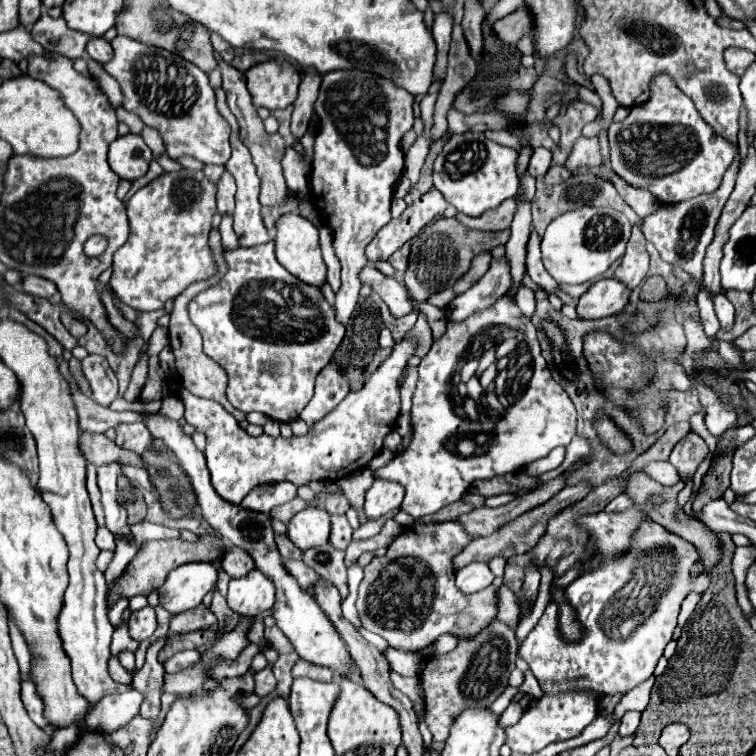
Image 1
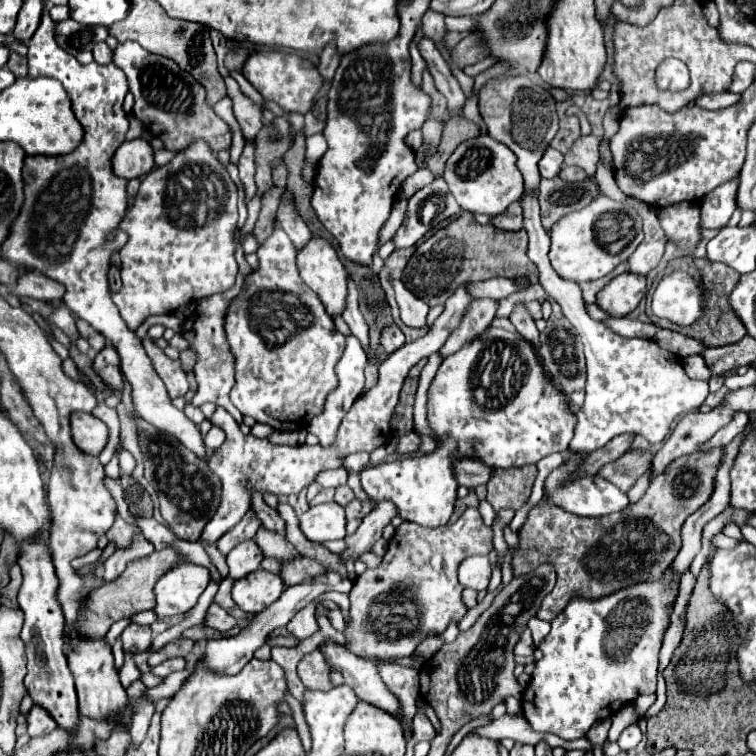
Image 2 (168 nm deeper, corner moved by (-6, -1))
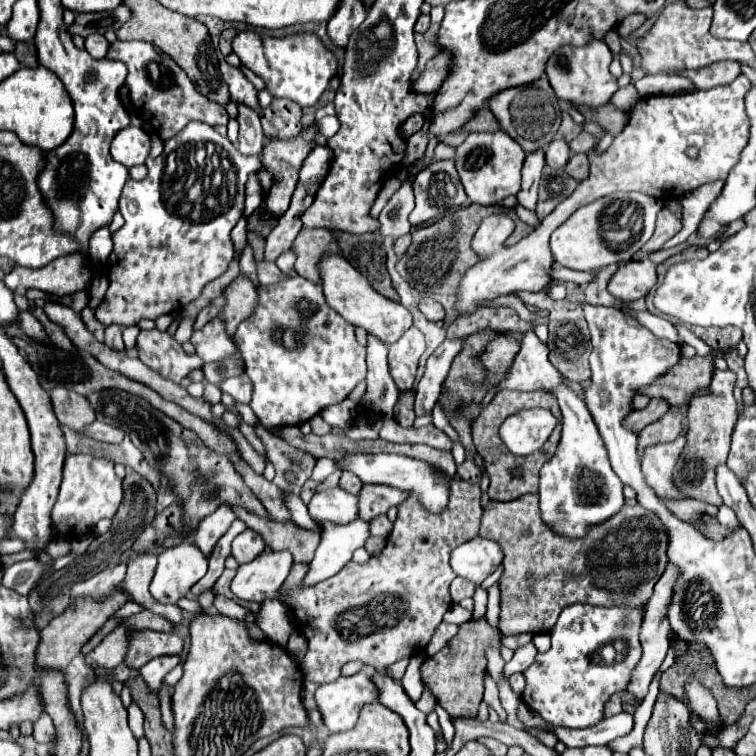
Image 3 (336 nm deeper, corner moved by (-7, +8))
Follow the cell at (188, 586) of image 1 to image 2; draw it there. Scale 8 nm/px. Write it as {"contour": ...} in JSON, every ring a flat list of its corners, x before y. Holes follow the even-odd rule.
{"contour":[[178,563,170,569,154,587,156,593,156,613,166,615,184,615,190,611,206,585,210,583,210,571,194,563]]}

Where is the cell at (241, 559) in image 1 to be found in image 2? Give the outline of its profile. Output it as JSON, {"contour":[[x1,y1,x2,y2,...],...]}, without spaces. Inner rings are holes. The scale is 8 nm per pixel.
{"contour":[[242,541,238,543,228,555,226,555,226,563,230,569,230,577,232,579,242,579,248,573,260,569,260,561,264,559,262,551,256,547,256,541]]}

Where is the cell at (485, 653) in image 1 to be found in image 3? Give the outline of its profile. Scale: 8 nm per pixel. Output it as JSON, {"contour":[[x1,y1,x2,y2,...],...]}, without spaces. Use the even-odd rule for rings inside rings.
{"contour":[[487,620,465,622,459,626,457,636,449,640,449,646,445,646,433,656,427,656,425,662,421,664,421,678,435,694,437,702,451,716,465,716,465,718,477,716,479,702,483,700,483,672,487,666,487,660,485,660,487,646,501,646,501,634,495,632,487,624]]}

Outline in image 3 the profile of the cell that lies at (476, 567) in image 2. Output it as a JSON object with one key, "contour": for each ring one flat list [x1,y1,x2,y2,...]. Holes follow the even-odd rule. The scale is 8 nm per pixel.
{"contour":[[473,538,451,552,451,568,457,576,481,584,503,562,503,550,497,542,487,538]]}

